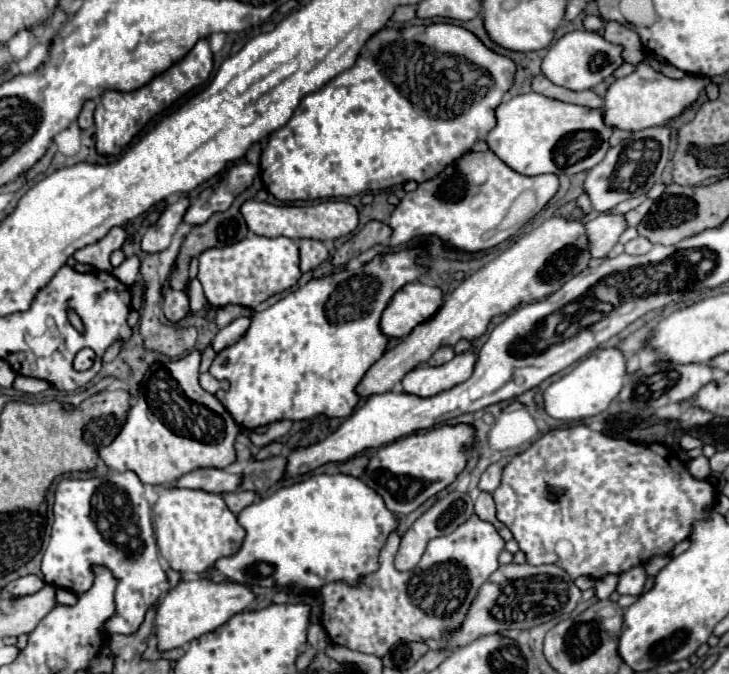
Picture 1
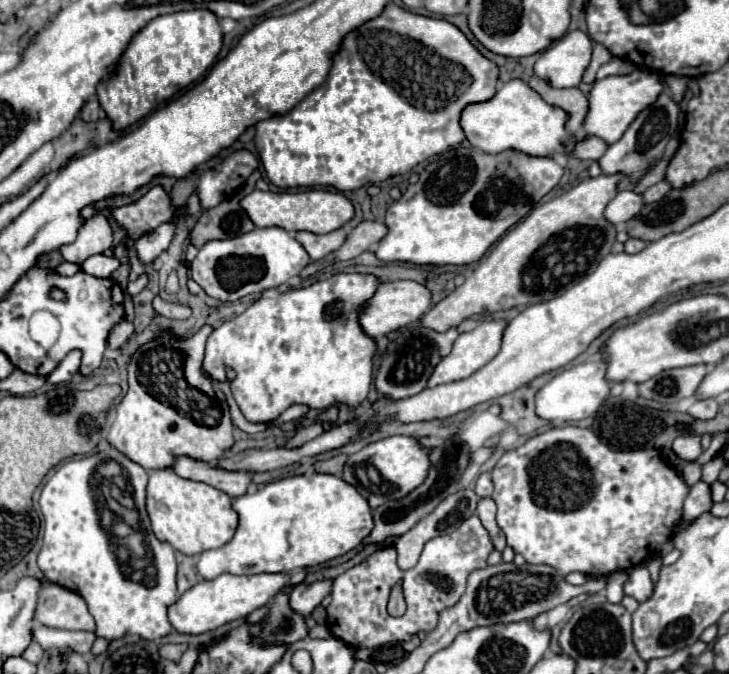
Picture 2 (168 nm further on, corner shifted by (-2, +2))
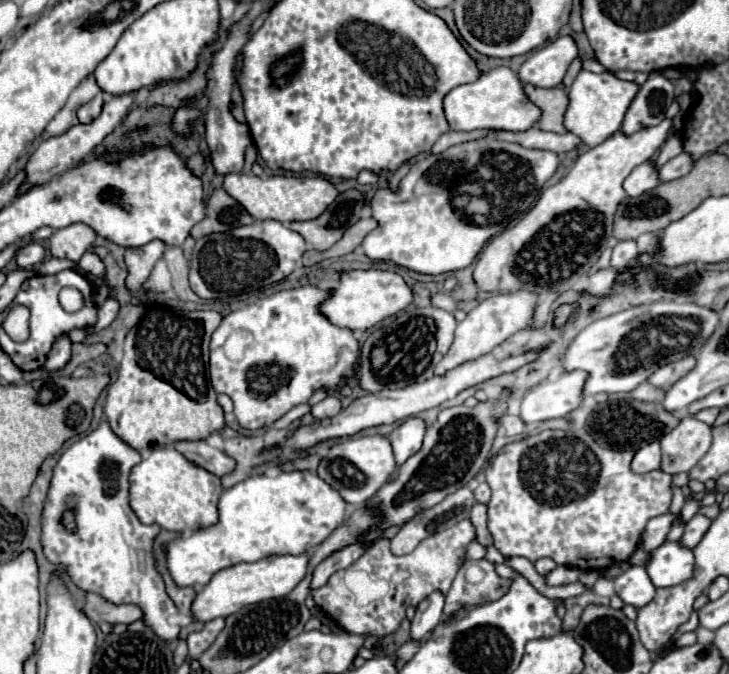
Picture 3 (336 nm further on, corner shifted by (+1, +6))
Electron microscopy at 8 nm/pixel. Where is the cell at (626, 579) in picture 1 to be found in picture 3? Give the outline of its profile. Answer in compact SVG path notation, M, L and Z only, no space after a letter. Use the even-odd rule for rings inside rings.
M630 566L624 574L620 574L614 580L614 588L616 594L624 600L624 604L630 604L634 608L648 604L656 592L648 572L640 566Z

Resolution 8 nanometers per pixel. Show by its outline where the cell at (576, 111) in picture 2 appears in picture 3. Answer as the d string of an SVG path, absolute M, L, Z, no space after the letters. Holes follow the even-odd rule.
M532 84L524 86L524 92L528 98L542 108L542 118L538 122L538 128L566 134L564 128L564 114L568 108L568 94L564 88L536 88Z

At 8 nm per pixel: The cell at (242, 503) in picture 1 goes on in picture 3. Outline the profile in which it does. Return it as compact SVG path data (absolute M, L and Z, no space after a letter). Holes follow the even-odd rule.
M204 440L176 442L174 450L178 450L186 460L190 460L192 464L208 470L210 474L214 474L218 478L234 472L234 468L236 468L236 462L228 454L208 446Z

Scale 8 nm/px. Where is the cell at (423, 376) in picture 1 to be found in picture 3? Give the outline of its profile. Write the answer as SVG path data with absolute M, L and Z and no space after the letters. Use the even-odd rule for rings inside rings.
M516 290L516 292L508 292L508 294L492 294L486 300L482 300L474 310L468 312L466 320L462 320L456 326L452 348L438 362L434 374L442 376L444 372L448 372L448 370L452 370L464 362L472 362L480 356L490 354L496 346L500 346L504 340L508 340L514 332L518 332L530 324L534 306L536 306L536 294L526 292L526 290Z

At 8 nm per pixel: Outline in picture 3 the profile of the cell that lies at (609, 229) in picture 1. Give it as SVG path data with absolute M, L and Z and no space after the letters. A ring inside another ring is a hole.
M648 160L648 162L636 166L630 172L630 176L624 180L622 186L624 186L624 190L626 190L626 194L630 198L636 198L636 196L640 196L640 194L656 188L658 184L660 184L660 180L656 178L656 166L654 166L652 160Z

